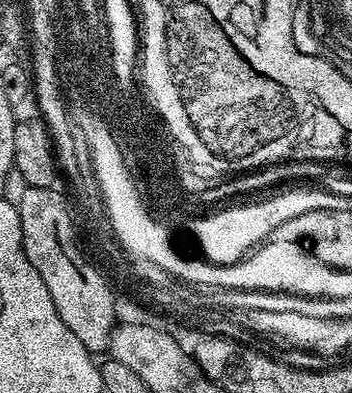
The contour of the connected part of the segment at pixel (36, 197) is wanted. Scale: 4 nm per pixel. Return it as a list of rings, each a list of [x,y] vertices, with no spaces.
[[[27,187],[23,200],[17,205],[17,211],[23,228],[23,248],[27,252],[27,260],[31,260],[31,264],[35,264],[35,272],[43,276],[43,284],[47,284],[47,292],[51,292],[51,300],[55,300],[55,312],[59,312],[63,324],[75,332],[79,344],[83,344],[83,348],[87,348],[90,354],[97,356],[100,350],[108,351],[115,334],[113,325],[117,326],[119,322],[115,314],[115,290],[95,268],[85,265],[77,250],[74,250],[73,216],[68,214],[67,202],[57,197],[57,191]]]

